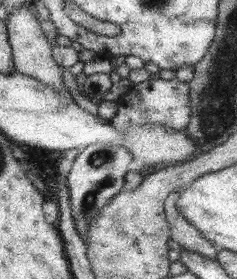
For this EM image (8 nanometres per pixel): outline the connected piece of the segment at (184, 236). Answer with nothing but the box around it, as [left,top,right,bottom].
[166,186,219,259]

